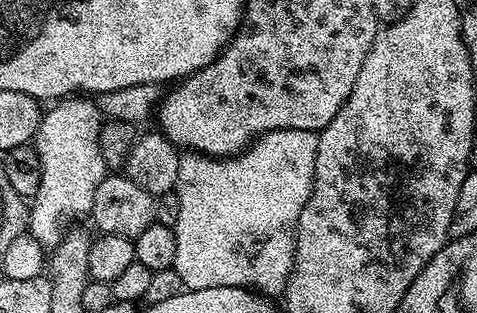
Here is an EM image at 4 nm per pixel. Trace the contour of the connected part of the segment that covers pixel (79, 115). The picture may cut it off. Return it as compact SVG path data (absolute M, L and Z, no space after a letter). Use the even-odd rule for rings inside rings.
M73 95L57 100L49 109L52 110L41 116L40 129L34 138L34 148L42 163L42 183L31 198L26 226L27 232L43 247L57 245L75 217L91 214L94 191L98 191L98 183L106 175L99 145L102 124L99 104Z

